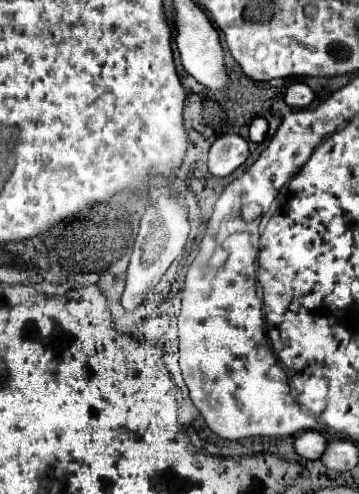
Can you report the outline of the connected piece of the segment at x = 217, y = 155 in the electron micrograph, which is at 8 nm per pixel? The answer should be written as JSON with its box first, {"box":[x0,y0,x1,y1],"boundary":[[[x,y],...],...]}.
{"box":[209,135,249,177],"boundary":[[[221,135],[209,149],[209,173],[227,177],[249,157],[249,143],[241,135]]]}

